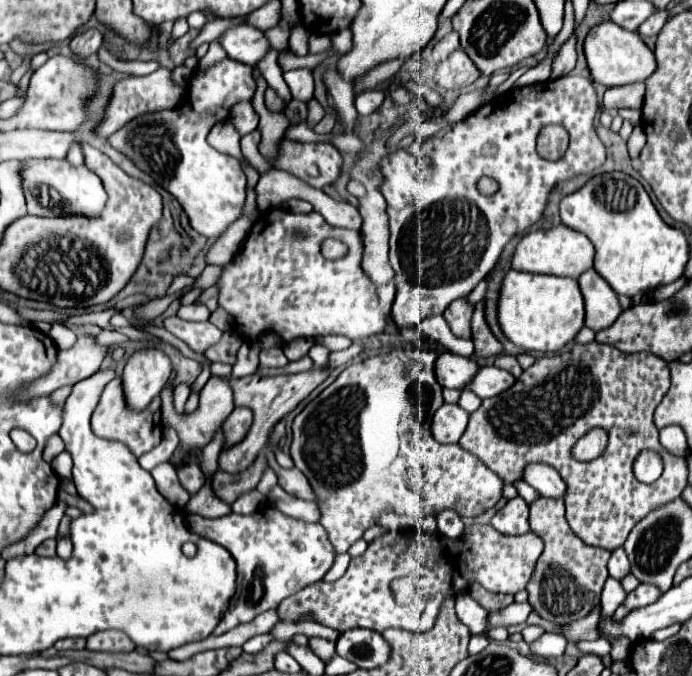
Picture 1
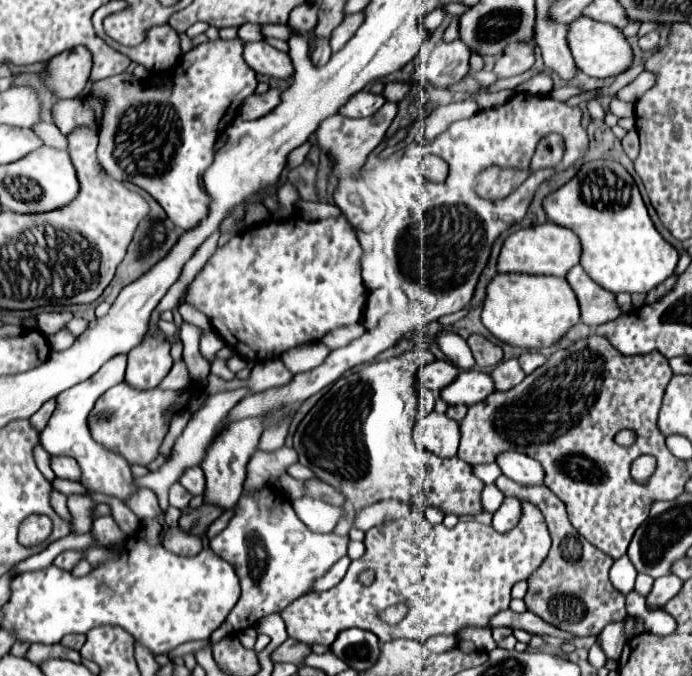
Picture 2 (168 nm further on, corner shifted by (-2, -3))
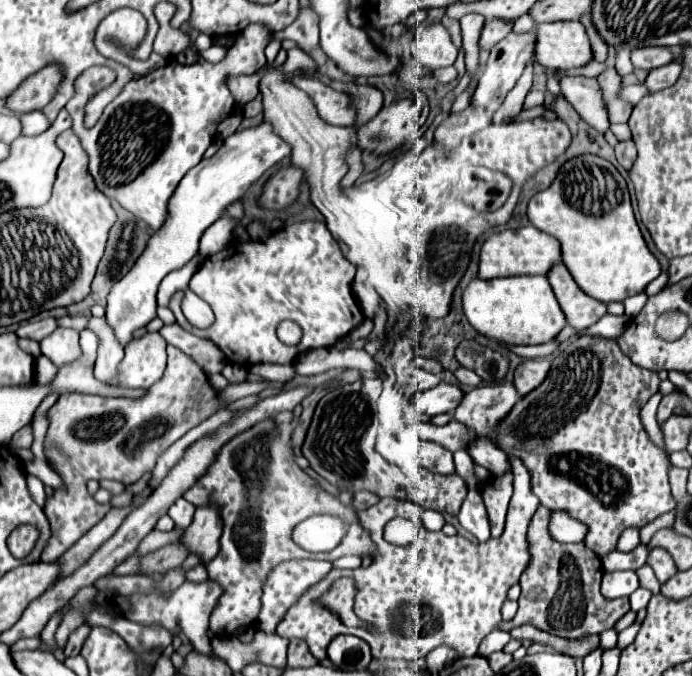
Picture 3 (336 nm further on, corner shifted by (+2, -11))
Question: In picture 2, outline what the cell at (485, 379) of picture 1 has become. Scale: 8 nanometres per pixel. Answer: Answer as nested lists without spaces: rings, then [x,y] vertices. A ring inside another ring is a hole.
[[[463,370],[455,382],[441,390],[441,398],[447,404],[477,404],[495,392],[495,384],[491,384],[491,376],[479,370]]]

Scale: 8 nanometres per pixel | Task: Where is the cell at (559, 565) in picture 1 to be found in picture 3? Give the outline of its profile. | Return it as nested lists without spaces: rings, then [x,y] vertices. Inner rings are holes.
[[[541,506],[533,518],[533,524],[529,524],[529,532],[527,532],[527,540],[529,540],[529,552],[531,552],[531,564],[523,570],[521,576],[521,596],[519,596],[519,610],[515,614],[513,620],[503,622],[499,626],[499,630],[509,632],[509,628],[517,628],[523,624],[531,624],[543,632],[561,636],[561,638],[583,638],[583,636],[591,636],[591,634],[601,634],[607,628],[613,628],[629,610],[629,598],[615,598],[615,600],[607,600],[603,598],[603,594],[599,592],[599,584],[601,584],[601,572],[603,572],[603,564],[601,558],[595,556],[593,550],[589,550],[585,544],[559,544],[555,540],[551,540],[549,532],[549,510],[545,506]]]

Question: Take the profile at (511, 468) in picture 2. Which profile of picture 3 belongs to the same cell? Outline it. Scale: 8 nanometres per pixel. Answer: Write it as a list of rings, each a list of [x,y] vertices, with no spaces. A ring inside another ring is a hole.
[[[475,436],[475,440],[471,440],[471,448],[465,450],[477,464],[485,466],[491,474],[503,474],[505,470],[511,470],[507,454],[501,448],[495,448],[495,444],[491,444],[491,440],[487,438]]]

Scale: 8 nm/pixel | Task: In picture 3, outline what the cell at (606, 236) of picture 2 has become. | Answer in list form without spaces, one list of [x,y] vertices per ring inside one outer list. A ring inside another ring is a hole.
[[[557,178],[547,190],[537,192],[529,200],[527,218],[535,228],[559,240],[561,260],[577,286],[603,304],[623,302],[625,298],[643,292],[645,286],[661,274],[657,258],[649,252],[641,236],[627,190],[623,200],[611,212],[585,214],[569,206],[563,196],[563,182]]]

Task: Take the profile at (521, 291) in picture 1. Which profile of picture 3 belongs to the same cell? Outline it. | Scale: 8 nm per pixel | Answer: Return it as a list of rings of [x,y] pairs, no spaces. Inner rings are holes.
[[[509,276],[509,278],[475,278],[463,292],[463,312],[469,324],[487,338],[501,344],[543,344],[555,338],[565,326],[565,316],[545,276]]]

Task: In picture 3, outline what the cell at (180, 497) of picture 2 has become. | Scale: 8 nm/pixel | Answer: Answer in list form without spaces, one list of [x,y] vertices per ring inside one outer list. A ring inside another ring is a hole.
[[[179,498],[179,500],[175,500],[171,504],[171,508],[169,508],[167,514],[173,518],[173,522],[175,522],[177,528],[185,530],[191,524],[191,520],[193,520],[193,512],[195,512],[195,506],[189,504],[185,498]]]

